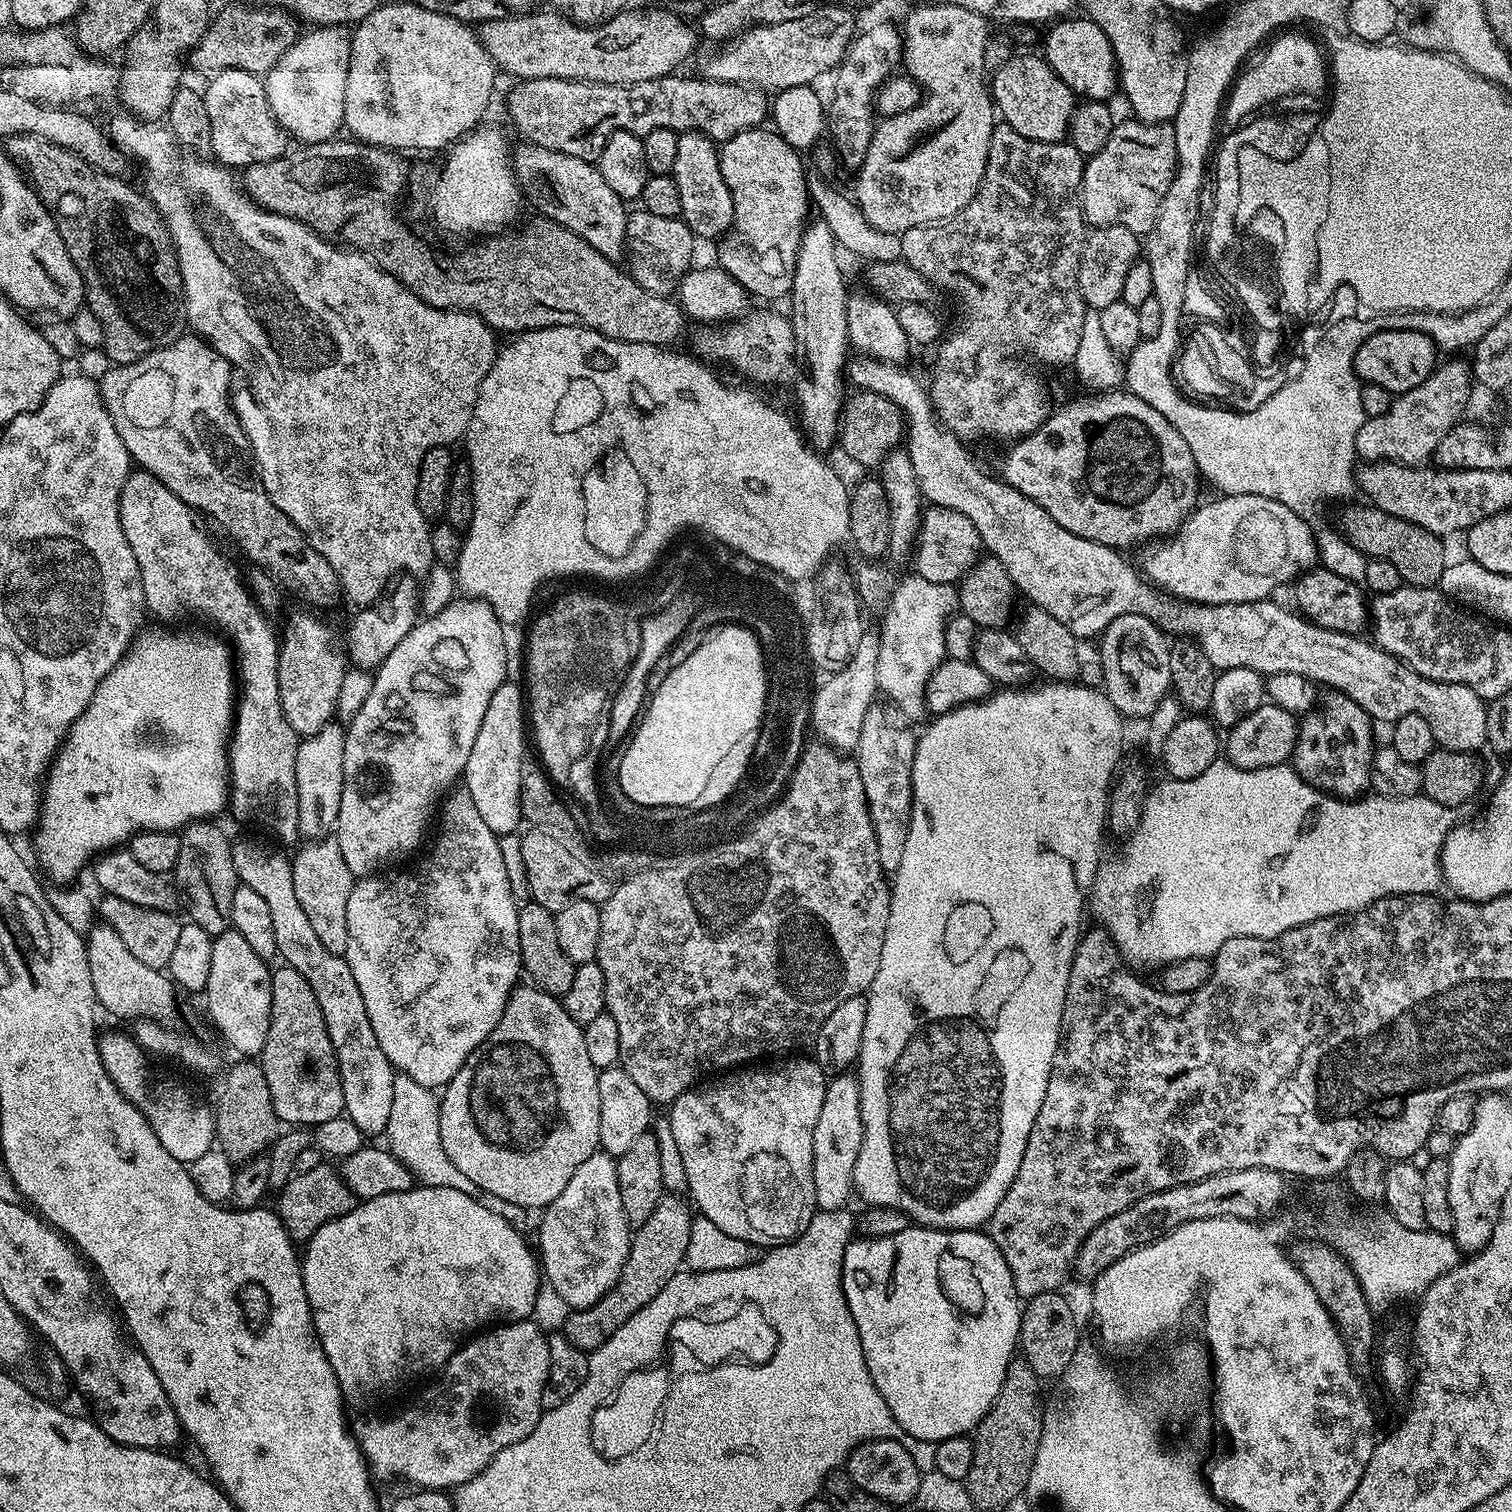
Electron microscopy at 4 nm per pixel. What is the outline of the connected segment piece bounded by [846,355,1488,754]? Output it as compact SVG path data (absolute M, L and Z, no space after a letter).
M857 355L855 358L849 359L846 365L846 380L853 389L861 392L880 394L882 398L888 398L890 402L894 402L894 406L898 406L901 416L906 421L906 451L910 454L910 462L914 462L914 474L918 474L918 486L922 490L925 501L929 505L938 508L954 510L958 514L966 514L970 518L970 522L974 522L974 530L978 530L981 545L986 549L987 555L998 558L998 562L1002 562L1002 566L1006 566L1006 574L1010 574L1012 585L1016 587L1017 593L1021 597L1025 596L1028 602L1031 602L1035 607L1046 610L1046 614L1054 614L1054 618L1058 618L1058 622L1062 622L1062 626L1066 626L1066 630L1073 632L1077 638L1084 638L1084 636L1099 637L1108 629L1110 622L1114 622L1114 618L1122 618L1122 614L1145 616L1147 620L1155 622L1165 633L1167 633L1166 631L1177 632L1175 634L1177 637L1195 640L1198 646L1202 646L1206 658L1210 658L1210 662L1217 670L1223 670L1225 668L1249 668L1250 670L1263 674L1265 677L1273 676L1274 674L1302 674L1307 680L1313 681L1317 685L1323 686L1325 684L1325 689L1343 692L1344 695L1351 698L1354 702L1358 702L1358 706L1362 706L1362 710L1366 710L1366 714L1372 717L1373 721L1380 722L1380 720L1385 720L1385 725L1391 726L1395 724L1398 718L1406 718L1406 714L1418 714L1418 718L1426 718L1426 723L1430 725L1430 734L1434 734L1437 745L1441 748L1445 748L1451 752L1470 752L1476 754L1479 753L1478 750L1480 747L1482 749L1485 747L1486 714L1488 713L1488 709L1485 700L1478 694L1474 694L1474 690L1470 690L1470 686L1466 686L1465 684L1434 682L1430 678L1422 678L1422 674L1415 672L1409 664L1405 664L1403 660L1399 660L1398 657L1391 656L1386 650L1377 647L1371 639L1360 640L1364 638L1350 632L1335 632L1329 628L1323 628L1322 626L1313 624L1312 621L1305 620L1303 616L1293 611L1291 607L1288 609L1283 608L1280 604L1275 604L1275 599L1272 598L1259 600L1258 602L1242 602L1241 604L1190 604L1187 600L1178 600L1176 597L1167 595L1161 589L1149 584L1147 579L1137 569L1136 573L1120 557L1123 555L1117 549L1107 548L1098 542L1090 542L1086 538L1078 538L1078 534L1070 534L1070 530L1066 530L1066 526L1058 526L1058 522L1054 522L1054 518L1050 518L1050 514L1046 510L1042 510L1042 506L1038 506L1036 502L1030 498L1026 498L1017 488L1012 488L1010 485L1004 483L1003 479L997 478L995 475L993 475L994 477L987 476L976 465L975 458L968 453L969 445L956 437L949 428L941 424L939 416L936 415L936 408L932 405L929 389L925 385L923 388L920 385L919 378L911 376L906 369L907 367L897 364L875 360L869 356Z

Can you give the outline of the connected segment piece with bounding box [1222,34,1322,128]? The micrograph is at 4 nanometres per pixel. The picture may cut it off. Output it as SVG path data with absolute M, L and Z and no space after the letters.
M1288 34L1278 39L1271 47L1267 47L1263 53L1266 60L1260 68L1247 67L1235 80L1222 112L1227 127L1239 127L1242 124L1244 114L1254 110L1256 106L1268 102L1270 98L1290 92L1290 90L1314 90L1322 82L1322 68L1318 62L1318 56L1310 44L1306 44L1307 35Z

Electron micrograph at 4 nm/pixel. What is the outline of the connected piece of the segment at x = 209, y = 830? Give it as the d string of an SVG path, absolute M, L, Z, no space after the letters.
M193 822L179 833L180 853L174 869L174 884L182 897L182 904L188 907L187 919L191 923L202 926L206 934L215 938L218 934L229 931L232 928L232 915L230 906L234 902L234 890L237 886L236 871L234 870L234 858L232 857L233 841L219 828L216 822Z

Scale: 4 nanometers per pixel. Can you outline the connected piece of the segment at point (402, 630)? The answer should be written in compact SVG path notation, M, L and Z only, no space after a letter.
M407 574L401 575L379 603L357 611L360 613L349 622L348 636L346 632L347 659L359 669L379 669L390 650L394 650L394 646L398 646L398 642L402 642L402 638L410 634L410 630L418 622L416 612L418 614L420 611L421 585Z

